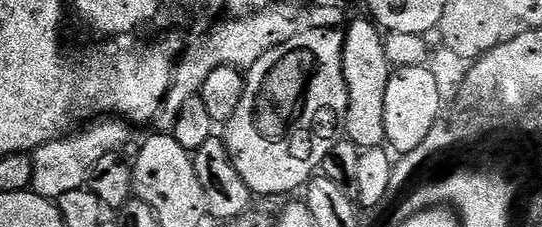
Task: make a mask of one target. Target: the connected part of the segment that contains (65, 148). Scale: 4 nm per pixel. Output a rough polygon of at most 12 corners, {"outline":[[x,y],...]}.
{"outline":[[105,118],[33,151],[30,189],[55,202],[90,183],[133,132]]}

